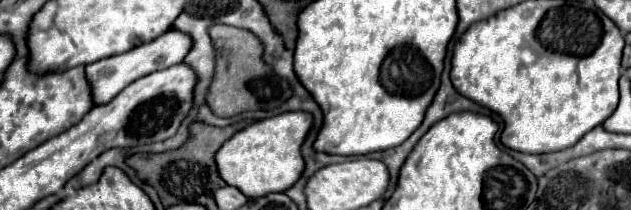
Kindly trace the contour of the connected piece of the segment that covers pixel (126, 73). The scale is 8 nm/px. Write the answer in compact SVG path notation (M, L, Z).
M169 29L161 37L149 41L149 43L143 43L139 47L133 47L131 51L125 51L125 53L119 53L119 55L113 55L113 57L87 65L85 69L89 69L89 81L93 81L93 89L97 89L97 105L109 103L119 91L123 91L129 83L137 81L139 77L145 77L153 71L161 71L165 67L181 63L187 57L191 47L193 47L193 39L189 33Z

